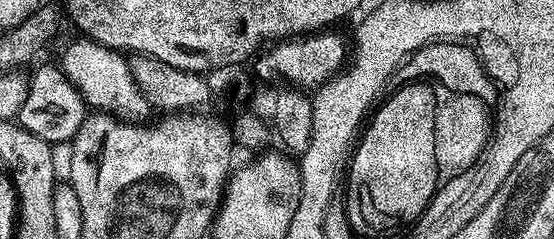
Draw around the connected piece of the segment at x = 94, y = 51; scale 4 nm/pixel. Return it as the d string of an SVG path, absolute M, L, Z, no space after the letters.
M79 37L76 43L67 47L67 56L61 62L61 69L67 79L81 93L83 102L88 108L99 113L108 113L125 121L146 120L149 104L147 98L139 91L133 73L127 68L127 59L113 47L97 43L93 39Z

